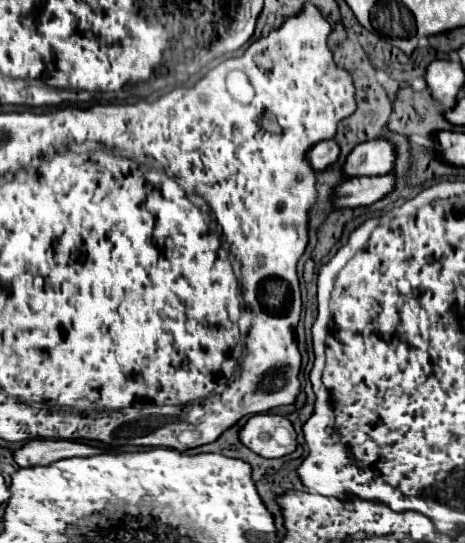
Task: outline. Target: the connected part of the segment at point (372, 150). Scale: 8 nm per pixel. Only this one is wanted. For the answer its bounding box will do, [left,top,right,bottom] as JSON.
[344,139,396,177]

